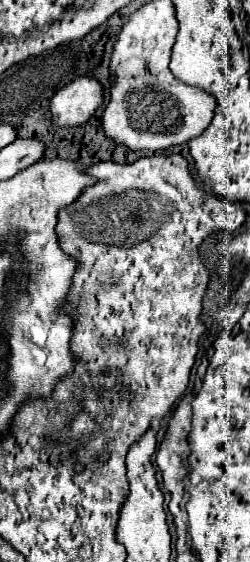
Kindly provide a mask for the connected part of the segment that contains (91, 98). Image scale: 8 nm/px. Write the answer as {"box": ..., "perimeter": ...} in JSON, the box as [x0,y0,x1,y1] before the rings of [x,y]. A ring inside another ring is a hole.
{"box":[51,76,103,126],"perimeter":[[[81,76],[61,88],[51,100],[53,124],[79,126],[85,124],[103,104],[103,86],[97,78]]]}

